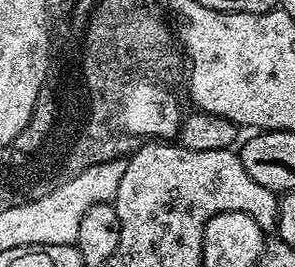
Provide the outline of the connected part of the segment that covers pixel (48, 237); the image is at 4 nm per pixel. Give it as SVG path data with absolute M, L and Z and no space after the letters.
M126 160L106 161L100 165L88 166L83 173L77 174L70 181L64 182L44 198L32 202L32 248L38 244L74 244L80 234L80 218L92 206L108 204L120 190L120 178L124 178Z

